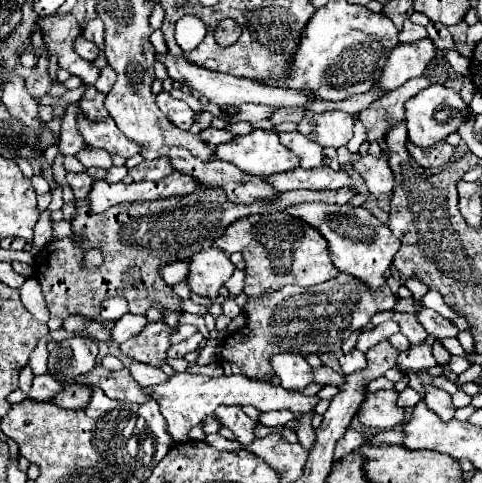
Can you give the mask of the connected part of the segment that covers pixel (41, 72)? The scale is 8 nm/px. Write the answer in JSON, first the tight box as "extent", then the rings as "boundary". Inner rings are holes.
{"extent":[25,56,53,100],"boundary":[[[39,56],[31,76],[25,80],[25,86],[27,86],[27,90],[31,92],[31,96],[35,100],[43,98],[47,94],[47,88],[51,88],[51,84],[53,84],[53,80],[51,80],[47,70],[49,70],[49,58],[47,56]]]}

